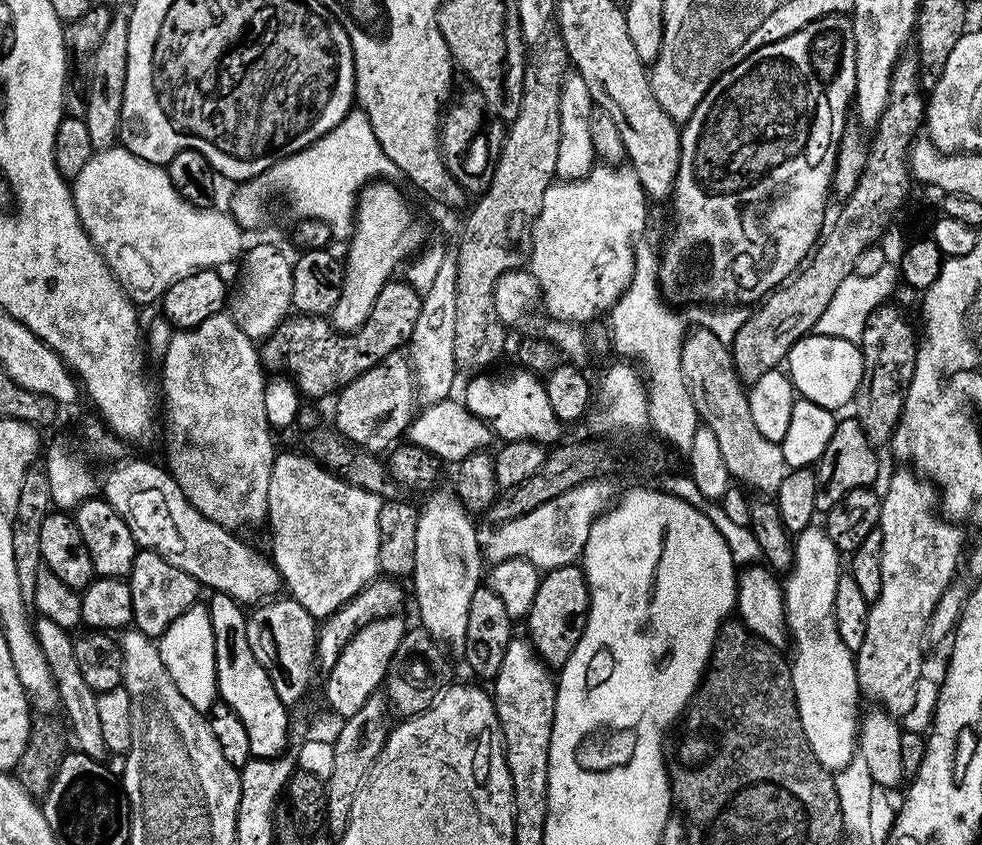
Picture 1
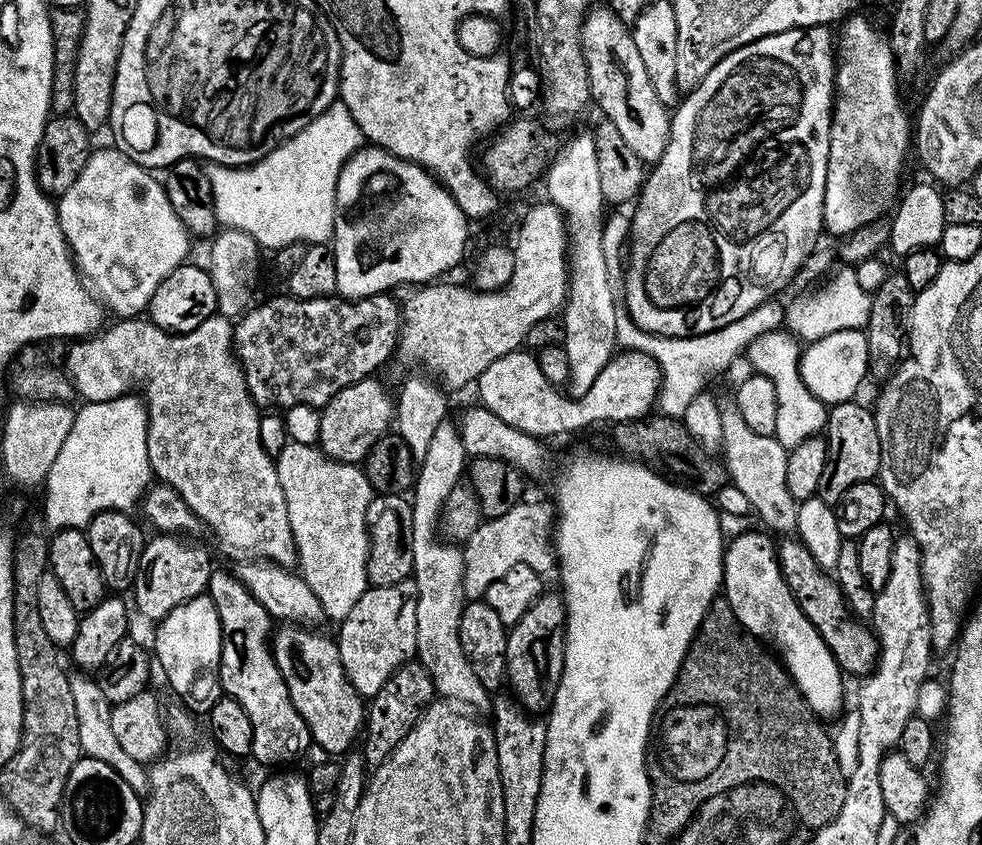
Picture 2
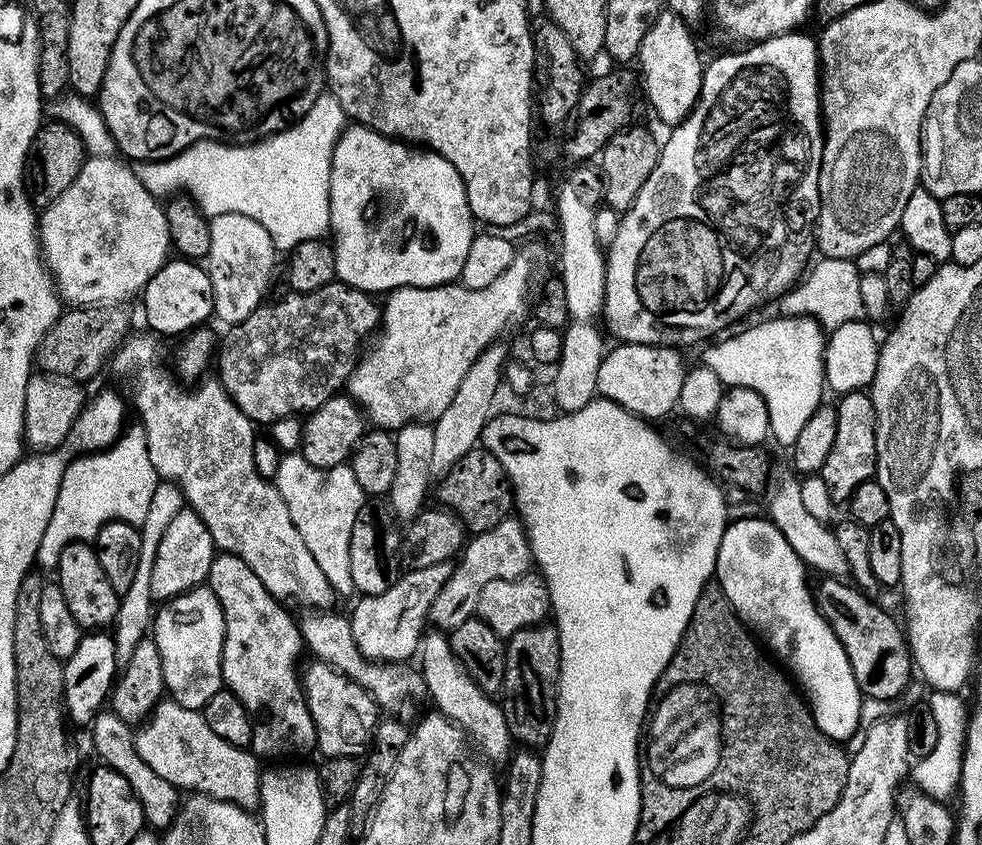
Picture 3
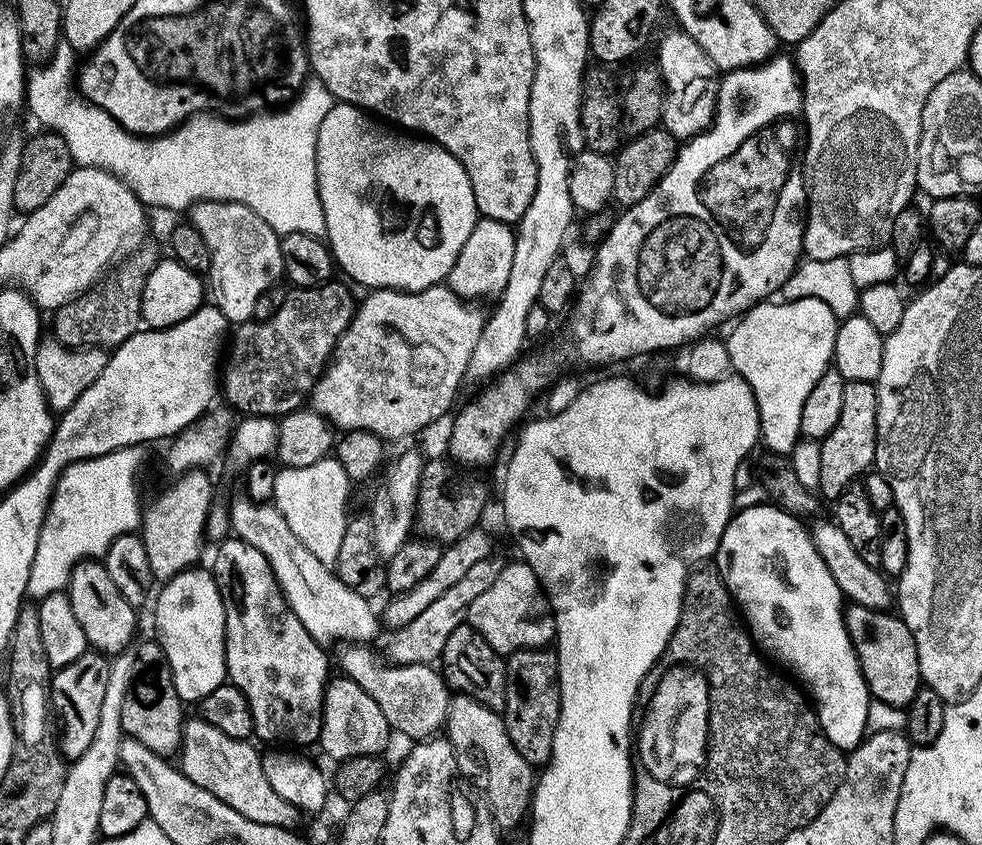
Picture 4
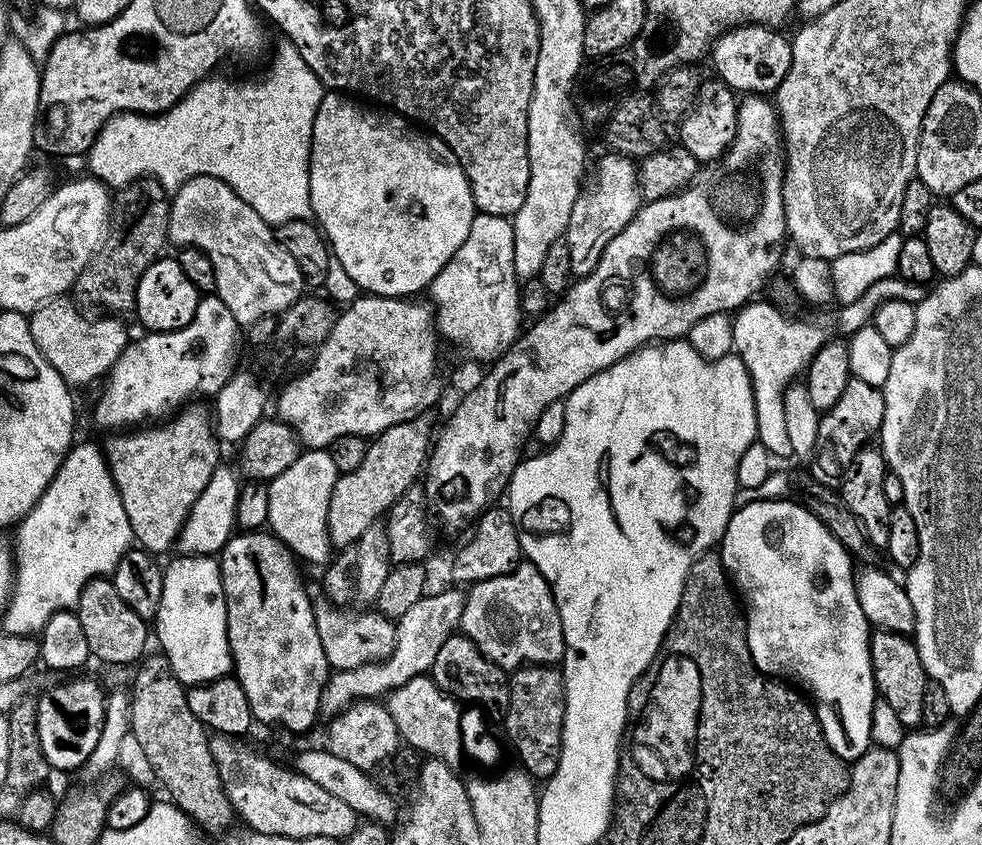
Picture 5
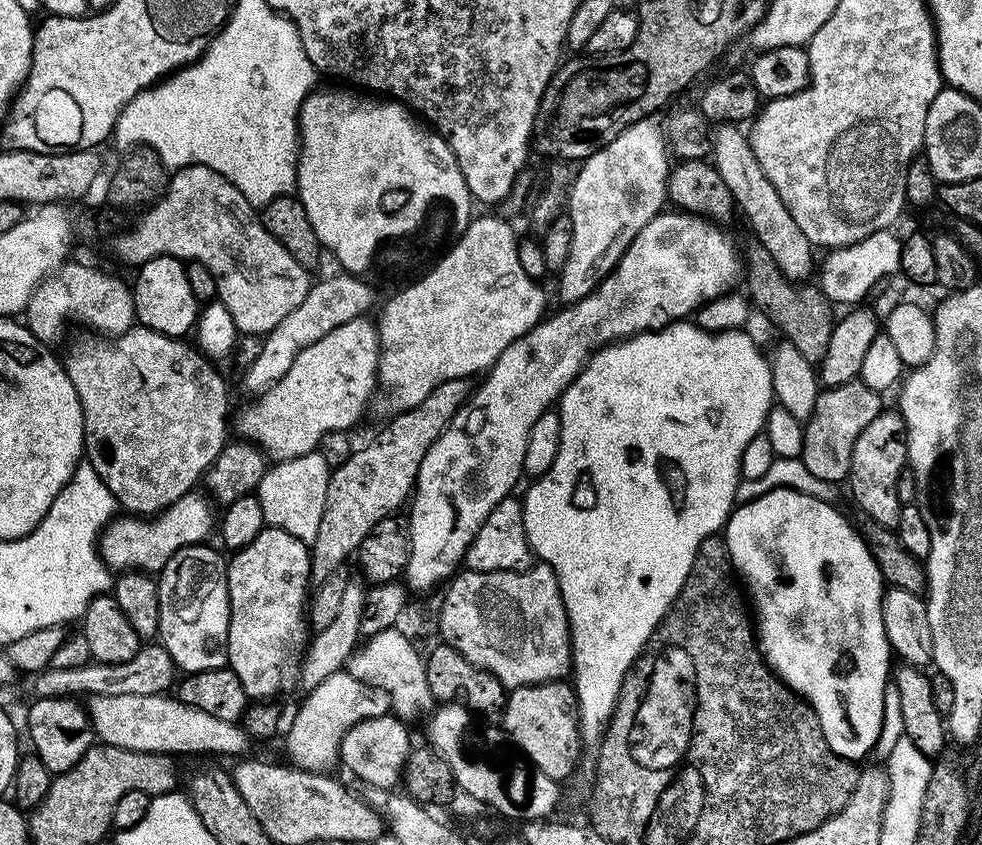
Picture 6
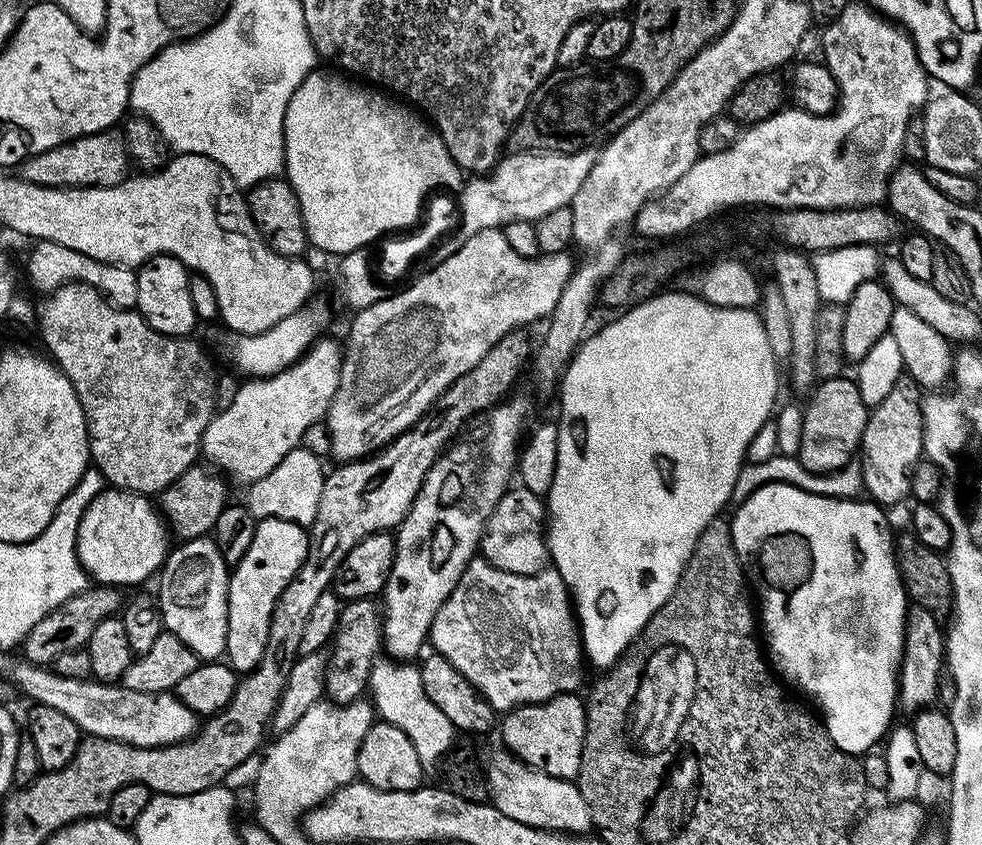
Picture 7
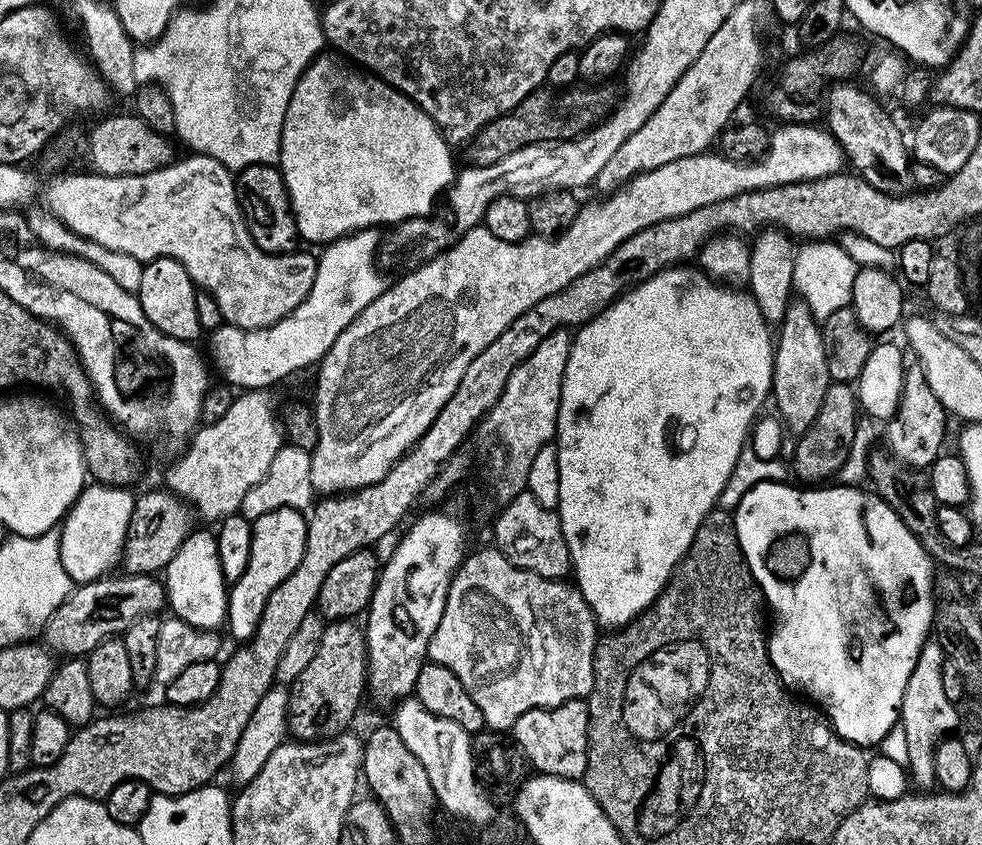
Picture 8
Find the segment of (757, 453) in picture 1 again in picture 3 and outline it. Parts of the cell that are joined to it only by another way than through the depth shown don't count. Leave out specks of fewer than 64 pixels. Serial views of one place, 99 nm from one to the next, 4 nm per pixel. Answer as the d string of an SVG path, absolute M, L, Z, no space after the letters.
M788 466L778 469L777 472L775 469L771 473L770 484L773 488L772 493L771 488L767 493L767 496L769 495L767 519L776 524L778 530L782 530L782 538L786 538L790 546L794 546L794 554L798 554L800 561L813 573L824 572L820 574L828 578L843 577L847 573L848 563L838 546L835 531L825 521L814 518L814 514L810 514L806 506L802 506L802 490L797 473Z

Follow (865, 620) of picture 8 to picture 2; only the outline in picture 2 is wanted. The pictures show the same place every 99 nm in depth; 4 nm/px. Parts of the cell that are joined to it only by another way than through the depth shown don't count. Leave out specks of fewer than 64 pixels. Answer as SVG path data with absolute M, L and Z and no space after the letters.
M753 530L727 541L724 549L723 599L730 602L745 630L774 650L803 694L808 709L820 718L832 716L844 704L845 677L834 654L806 614L802 614L794 594L790 594L790 586L786 586L780 573L780 563L776 561L776 544L768 541L763 534L763 531Z

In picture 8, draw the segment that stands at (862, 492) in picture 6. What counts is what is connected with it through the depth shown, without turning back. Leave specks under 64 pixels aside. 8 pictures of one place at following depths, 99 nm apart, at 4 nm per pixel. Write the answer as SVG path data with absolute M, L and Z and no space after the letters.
M905 351L900 401L895 416L883 425L887 451L908 468L928 470L945 451L944 435L948 432L949 420L942 402L938 402L934 390L930 390L930 382L926 382L926 374L918 358L912 351Z

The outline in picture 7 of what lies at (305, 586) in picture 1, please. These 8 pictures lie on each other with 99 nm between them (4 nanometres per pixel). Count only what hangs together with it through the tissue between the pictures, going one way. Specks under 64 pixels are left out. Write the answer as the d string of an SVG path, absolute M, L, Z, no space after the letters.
M303 446L290 450L266 478L258 478L258 482L247 485L246 507L250 514L254 514L257 521L282 518L286 522L311 526L318 514L318 498L322 498L326 475L326 468L320 464L323 464L321 457L310 454Z

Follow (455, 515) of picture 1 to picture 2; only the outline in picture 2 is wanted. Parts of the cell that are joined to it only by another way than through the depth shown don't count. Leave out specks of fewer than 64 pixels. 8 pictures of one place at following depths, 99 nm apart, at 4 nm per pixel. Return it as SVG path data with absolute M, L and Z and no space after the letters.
M451 422L440 424L438 430L434 430L434 438L430 438L430 446L426 446L426 458L418 462L416 478L410 489L410 503L414 518L412 576L416 582L418 594L416 611L418 634L414 656L422 666L426 666L441 697L451 698L453 701L461 700L461 702L456 701L461 705L473 704L476 708L487 709L490 704L489 689L484 688L482 682L478 682L470 662L466 662L466 654L462 651L462 638L458 638L460 615L466 603L462 586L464 553L455 543L438 535L440 512L444 509L450 490L455 484L461 483L463 476L460 475L463 472L465 475L468 459L469 455L464 449L459 427Z

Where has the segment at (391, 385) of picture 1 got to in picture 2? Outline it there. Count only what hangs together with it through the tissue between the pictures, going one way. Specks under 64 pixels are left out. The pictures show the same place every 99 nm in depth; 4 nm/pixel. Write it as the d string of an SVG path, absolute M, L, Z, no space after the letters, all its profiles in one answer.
M367 378L346 386L319 409L321 432L318 447L329 460L359 465L370 454L374 442L389 435L394 424L394 396L384 389L382 381L376 379Z

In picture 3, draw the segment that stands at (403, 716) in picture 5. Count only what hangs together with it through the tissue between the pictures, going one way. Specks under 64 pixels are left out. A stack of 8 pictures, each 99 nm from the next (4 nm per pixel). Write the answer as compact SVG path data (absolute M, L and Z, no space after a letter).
M308 610L304 617L299 617L300 637L304 639L307 651L320 660L323 664L330 664L337 668L340 673L348 676L356 684L369 692L385 713L400 714L412 704L412 696L425 695L423 675L419 671L407 672L405 665L400 662L380 663L374 660L364 659L364 655L358 650L354 642L352 625L347 615L339 616L336 610Z

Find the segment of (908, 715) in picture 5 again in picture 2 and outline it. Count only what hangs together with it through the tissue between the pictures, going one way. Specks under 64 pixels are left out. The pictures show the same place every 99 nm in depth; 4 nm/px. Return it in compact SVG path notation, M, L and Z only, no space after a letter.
M799 538L781 540L784 541L776 544L776 561L780 563L782 578L786 586L790 586L790 594L794 594L802 614L806 614L806 618L816 627L818 634L834 654L841 673L857 678L869 675L880 656L880 643L876 640L875 631L849 612L835 579L820 564L814 562L810 550L806 550Z

